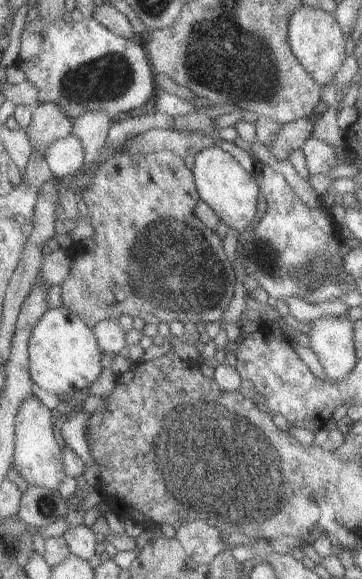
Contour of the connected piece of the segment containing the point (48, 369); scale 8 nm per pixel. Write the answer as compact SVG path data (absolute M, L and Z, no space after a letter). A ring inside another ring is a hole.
M64 306L48 309L34 328L31 328L27 340L27 367L30 380L38 388L57 396L88 389L102 372L101 353L91 327L86 326Z

